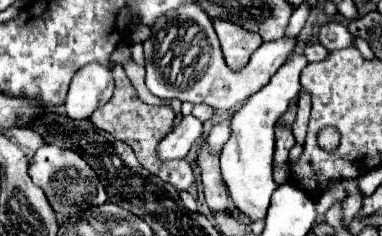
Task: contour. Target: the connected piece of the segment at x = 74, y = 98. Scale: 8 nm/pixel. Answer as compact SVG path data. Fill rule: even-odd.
M86 64L70 82L70 90L64 102L66 114L78 120L90 118L96 108L104 106L112 98L112 92L112 68L102 64Z

